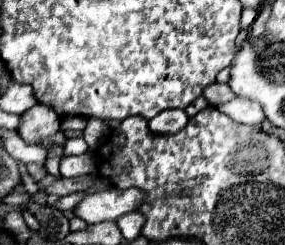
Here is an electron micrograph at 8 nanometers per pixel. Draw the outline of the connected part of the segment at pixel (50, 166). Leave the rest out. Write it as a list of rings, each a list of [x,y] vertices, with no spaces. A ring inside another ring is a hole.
[[[53,145],[51,154],[49,154],[45,162],[47,172],[56,177],[57,179],[61,178],[61,175],[59,174],[59,163],[61,159],[60,153],[61,153],[61,146]]]

